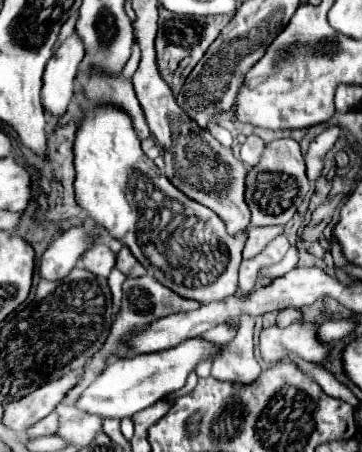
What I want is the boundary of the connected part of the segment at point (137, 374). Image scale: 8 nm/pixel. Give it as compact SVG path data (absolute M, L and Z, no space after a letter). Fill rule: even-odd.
M190 338L190 340L178 344L176 348L170 348L170 350L152 352L152 354L146 354L146 356L130 356L130 358L110 362L98 374L98 378L82 392L76 406L82 412L96 414L96 416L100 416L104 420L106 418L132 416L134 412L138 412L142 408L148 408L150 404L158 402L166 394L182 388L182 384L186 382L186 376L190 374L190 370L194 370L194 366L200 360L204 360L208 356L210 358L216 356L218 350L220 350L218 344L206 342L202 338Z

